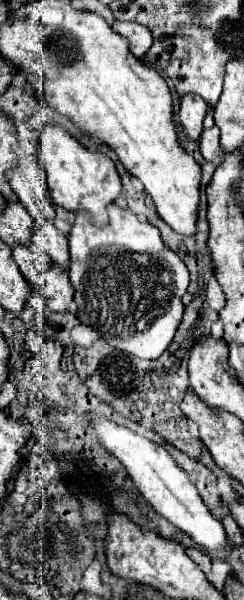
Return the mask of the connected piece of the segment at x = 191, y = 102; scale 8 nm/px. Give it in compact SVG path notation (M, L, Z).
M186 95L180 101L180 113L178 113L178 125L182 127L184 135L190 141L198 141L202 133L202 121L208 111L208 105L198 95Z

